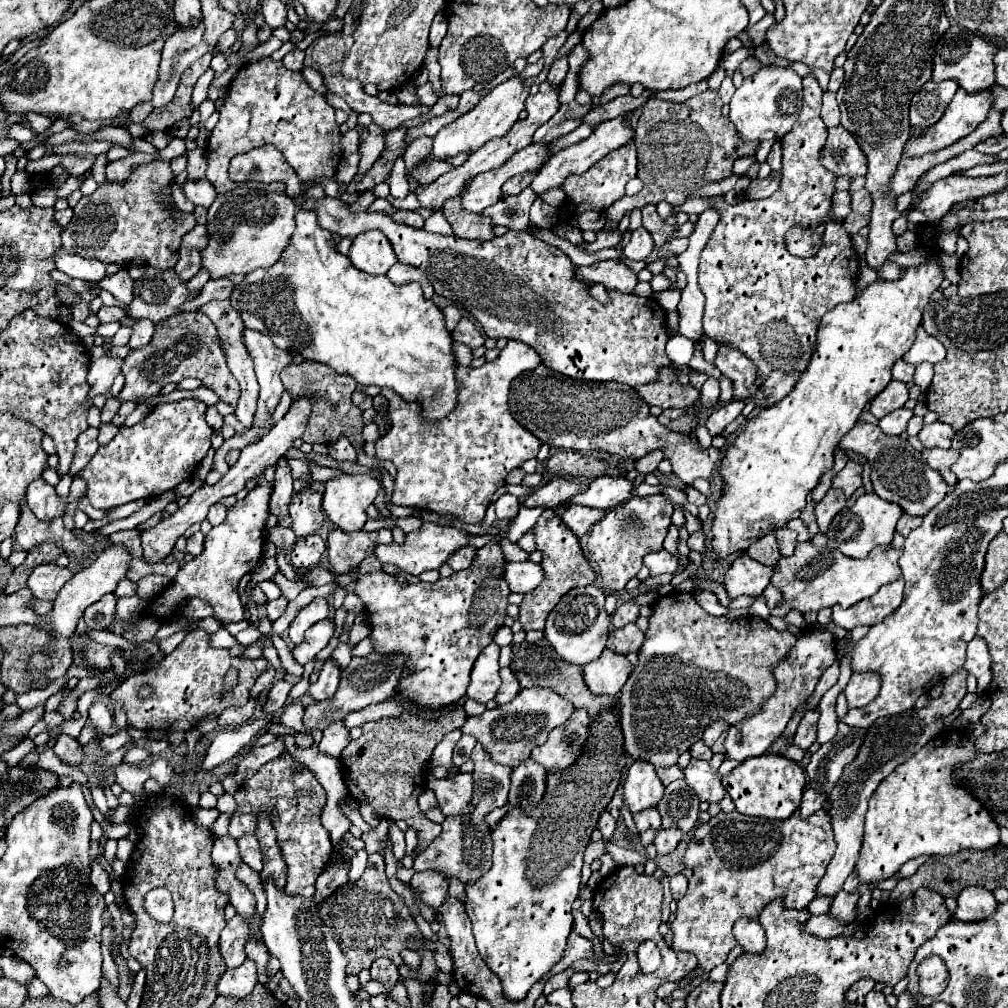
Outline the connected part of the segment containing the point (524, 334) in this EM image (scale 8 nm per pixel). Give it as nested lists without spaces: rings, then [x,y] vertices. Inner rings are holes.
[[[329,196],[321,200],[307,198],[301,202],[301,208],[317,212],[319,226],[341,238],[355,238],[357,234],[363,234],[367,230],[381,230],[389,238],[397,262],[421,268],[427,280],[433,284],[435,292],[463,306],[481,324],[487,338],[521,340],[535,348],[541,362],[555,372],[561,372],[569,378],[583,378],[593,382],[613,380],[637,388],[639,384],[655,382],[657,370],[661,366],[669,366],[669,358],[665,354],[665,344],[669,340],[665,328],[665,312],[655,298],[609,292],[611,302],[603,306],[601,302],[591,298],[587,284],[575,278],[571,260],[559,248],[549,246],[547,242],[537,240],[527,232],[509,230],[507,234],[491,242],[477,242],[409,228],[405,224],[393,222],[385,212],[351,212],[345,202]]]

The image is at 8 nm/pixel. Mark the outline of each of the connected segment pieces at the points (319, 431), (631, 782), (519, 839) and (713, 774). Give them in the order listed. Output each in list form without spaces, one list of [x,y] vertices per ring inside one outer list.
[[[301,362],[295,366],[295,370],[289,370],[289,366],[281,372],[281,382],[285,390],[291,394],[293,400],[297,398],[311,398],[311,414],[307,422],[307,430],[303,432],[301,440],[309,444],[333,444],[337,438],[345,436],[353,446],[363,446],[363,418],[361,410],[351,402],[351,396],[355,392],[357,382],[353,378],[345,378],[345,374],[337,374],[335,370],[329,370],[329,366],[321,366],[317,362]]]
[[[633,762],[623,786],[623,798],[631,814],[655,808],[663,796],[663,790],[665,786],[649,762]]]
[[[619,706],[605,708],[591,722],[587,742],[577,762],[573,762],[573,766],[563,772],[547,772],[545,794],[537,802],[537,806],[531,812],[515,806],[501,818],[501,822],[491,828],[493,866],[479,880],[465,884],[465,910],[473,922],[473,936],[477,940],[479,954],[487,962],[487,966],[499,976],[503,992],[509,1000],[525,998],[527,990],[555,962],[561,960],[573,924],[571,904],[577,900],[581,886],[583,852],[589,844],[599,814],[607,808],[615,794],[615,788],[621,782],[625,764],[627,754],[623,748]]]
[[[713,754],[711,760],[691,760],[685,768],[687,784],[695,790],[703,802],[719,802],[725,796],[725,788],[717,774],[725,754]]]

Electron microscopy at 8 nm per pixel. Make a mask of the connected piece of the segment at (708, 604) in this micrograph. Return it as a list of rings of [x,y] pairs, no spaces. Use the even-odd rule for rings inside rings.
[[[709,590],[693,592],[693,596],[695,596],[697,604],[699,604],[705,612],[709,612],[711,616],[725,616],[725,614],[729,612],[729,608],[727,608],[727,606],[721,606],[719,600],[717,600],[717,596],[715,596],[713,592],[709,592]]]

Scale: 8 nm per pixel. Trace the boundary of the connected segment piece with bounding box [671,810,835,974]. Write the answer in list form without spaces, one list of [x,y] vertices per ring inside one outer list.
[[[819,810],[817,814],[801,820],[795,812],[787,820],[763,820],[753,816],[743,816],[739,812],[717,814],[709,822],[701,824],[691,844],[687,846],[683,864],[685,868],[693,868],[693,876],[689,878],[689,888],[685,896],[677,902],[675,920],[671,924],[673,930],[673,950],[693,952],[699,960],[699,966],[705,974],[709,974],[715,966],[727,960],[727,954],[737,946],[737,940],[731,934],[733,922],[741,916],[759,918],[761,910],[775,898],[783,898],[785,906],[801,910],[817,896],[817,884],[821,882],[827,864],[831,862],[835,852],[833,830],[827,814]]]

